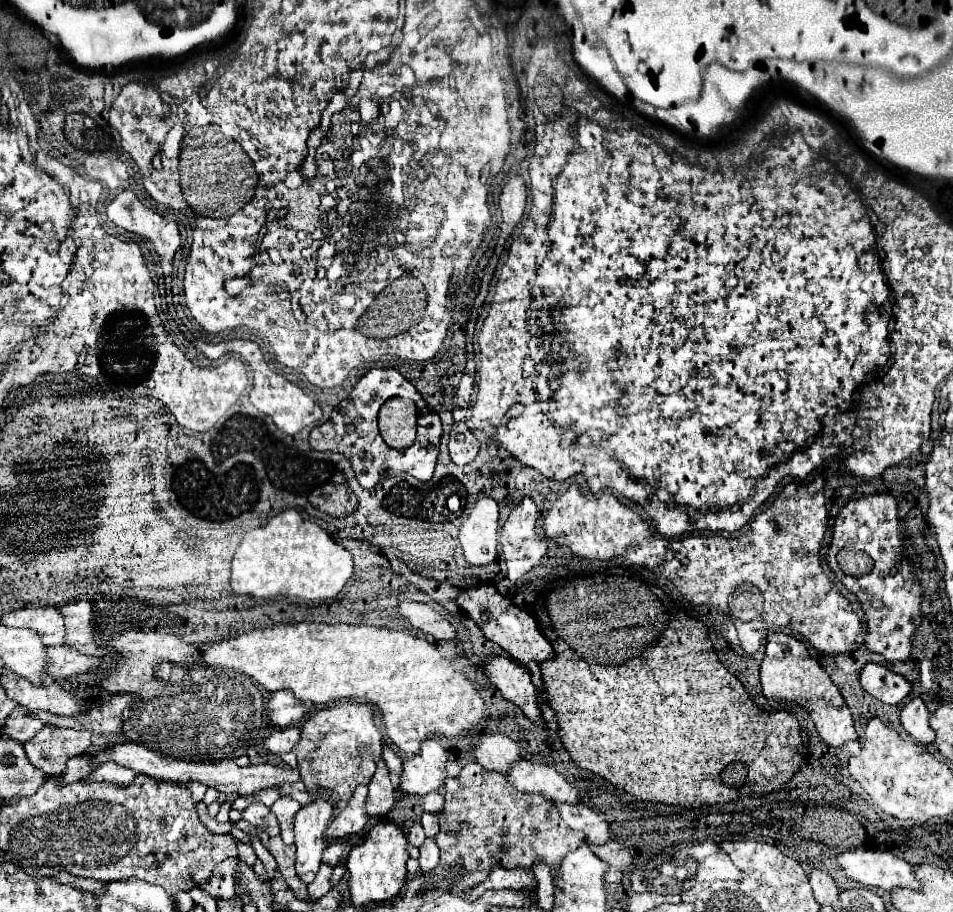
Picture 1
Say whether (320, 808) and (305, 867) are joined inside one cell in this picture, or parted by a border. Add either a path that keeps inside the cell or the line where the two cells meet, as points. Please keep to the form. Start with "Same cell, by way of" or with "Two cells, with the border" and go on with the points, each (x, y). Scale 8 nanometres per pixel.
Same cell, by way of (323, 815), (318, 827), (308, 838), (309, 864)

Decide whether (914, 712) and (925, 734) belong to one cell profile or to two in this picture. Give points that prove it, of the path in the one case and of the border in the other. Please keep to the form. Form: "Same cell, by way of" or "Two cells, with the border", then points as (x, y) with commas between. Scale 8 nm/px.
Same cell, by way of (918, 720)

